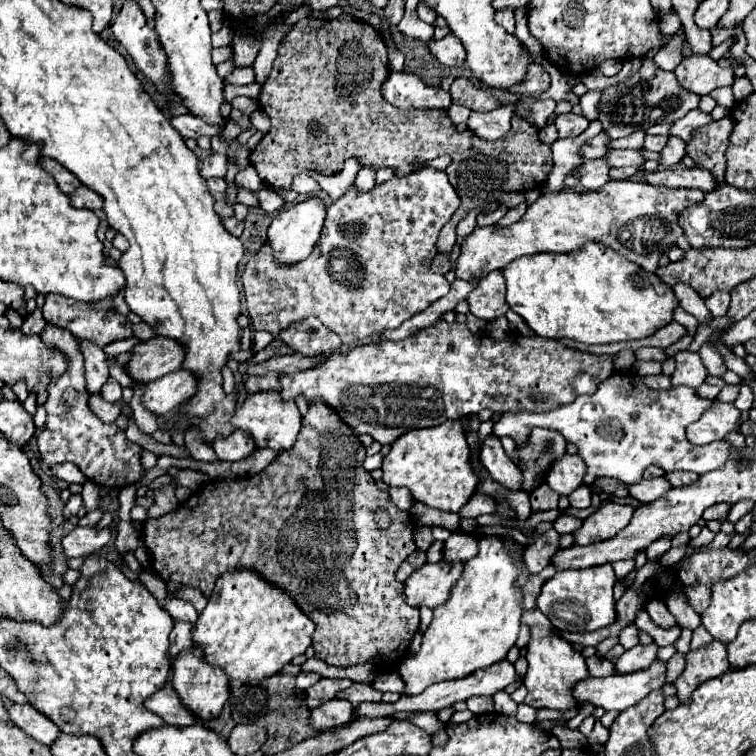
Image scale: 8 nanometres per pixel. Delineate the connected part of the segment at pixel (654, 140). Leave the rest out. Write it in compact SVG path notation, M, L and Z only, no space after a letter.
M648 135L646 137L646 149L660 153L662 147L666 145L666 141L668 141L668 137L664 137L664 135Z

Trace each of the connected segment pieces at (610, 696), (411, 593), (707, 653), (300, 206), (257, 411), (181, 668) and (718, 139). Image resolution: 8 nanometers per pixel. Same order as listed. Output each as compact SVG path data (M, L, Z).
M654 661L652 667L630 673L630 675L610 675L610 677L590 677L574 687L574 697L582 703L588 701L606 711L624 711L640 703L650 691L665 685L666 663Z
M426 563L404 581L404 595L410 607L438 607L446 603L452 587L462 575L462 563Z
M712 641L710 645L704 645L696 651L690 651L686 655L686 669L682 671L682 675L674 681L678 693L676 697L680 699L680 703L690 703L692 693L698 685L702 685L708 679L720 677L722 673L726 673L730 667L728 657L726 657L726 647L722 647L722 643Z
M310 197L300 203L290 205L288 209L282 209L274 217L272 225L268 227L268 243L272 245L278 263L298 263L298 261L306 259L310 255L310 251L314 249L314 243L320 237L324 219L326 219L326 207L320 201L320 197Z
M262 391L262 393L246 397L242 407L236 409L236 413L232 417L234 427L248 431L254 437L254 441L258 443L258 447L270 447L276 453L288 451L296 443L296 437L300 431L300 421L302 421L302 415L300 415L296 403L284 401L280 391Z
M196 645L182 651L182 655L178 655L178 659L174 659L174 663L172 663L172 685L174 685L180 701L186 703L186 707L200 721L208 721L208 719L218 717L228 695L230 695L230 683L228 683L226 673L220 667L210 665L204 657L204 649L196 647Z
M730 115L712 121L710 125L698 129L692 141L686 145L686 153L698 163L698 167L706 167L718 177L724 175L726 169L726 147L730 145L730 135L734 129L734 119Z

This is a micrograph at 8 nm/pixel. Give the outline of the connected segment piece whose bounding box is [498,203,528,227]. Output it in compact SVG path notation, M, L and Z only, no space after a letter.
M520 203L518 207L514 207L514 209L510 209L500 221L498 221L498 227L506 227L506 225L512 225L512 223L516 223L516 221L520 221L522 219L522 215L524 215L524 211L526 211L526 203Z

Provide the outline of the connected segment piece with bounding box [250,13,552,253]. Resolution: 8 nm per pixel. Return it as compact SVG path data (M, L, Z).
M342 13L332 21L314 17L298 21L284 39L284 43L280 45L272 73L268 75L260 93L260 109L272 121L270 131L264 135L264 139L256 145L256 149L250 155L250 163L258 171L260 179L266 185L290 189L294 175L304 173L308 169L332 175L342 169L342 163L348 157L358 157L362 165L370 165L374 169L394 167L398 175L408 175L414 171L410 167L412 161L424 163L440 155L450 155L454 165L454 171L450 171L452 175L450 181L458 189L462 203L458 211L452 215L452 219L440 231L440 237L436 241L440 253L452 251L456 243L456 225L468 215L468 211L484 207L490 201L496 201L496 195L500 193L530 191L534 187L540 187L540 183L548 179L548 173L552 171L550 145L538 139L538 129L524 117L514 115L512 129L498 141L478 139L468 129L458 133L446 111L418 111L418 109L402 111L400 107L386 103L386 99L382 99L380 87L388 73L390 73L390 61L386 43L372 25L352 19L348 13Z

